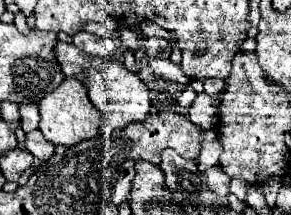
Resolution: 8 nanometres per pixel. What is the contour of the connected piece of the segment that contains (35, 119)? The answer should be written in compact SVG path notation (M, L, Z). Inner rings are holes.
M20 105L20 123L26 133L38 129L38 125L40 125L38 107L36 105Z

